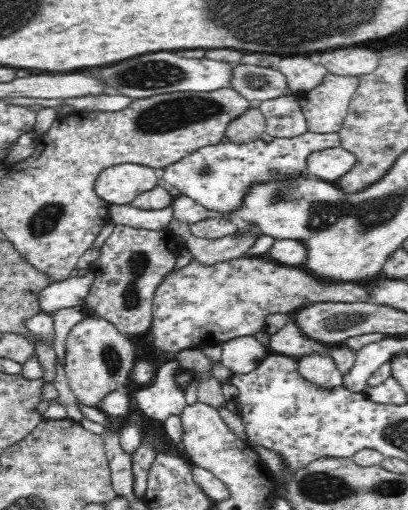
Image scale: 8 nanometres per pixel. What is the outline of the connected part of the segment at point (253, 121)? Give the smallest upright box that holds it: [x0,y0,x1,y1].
[225,103,266,144]

